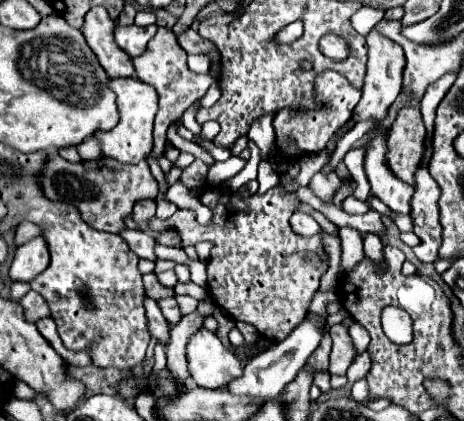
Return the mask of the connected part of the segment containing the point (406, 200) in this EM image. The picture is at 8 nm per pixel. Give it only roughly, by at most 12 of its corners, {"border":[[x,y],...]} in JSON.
{"border":[[388,130],[370,136],[364,172],[370,192],[394,212],[408,214],[414,188],[384,160]]}

